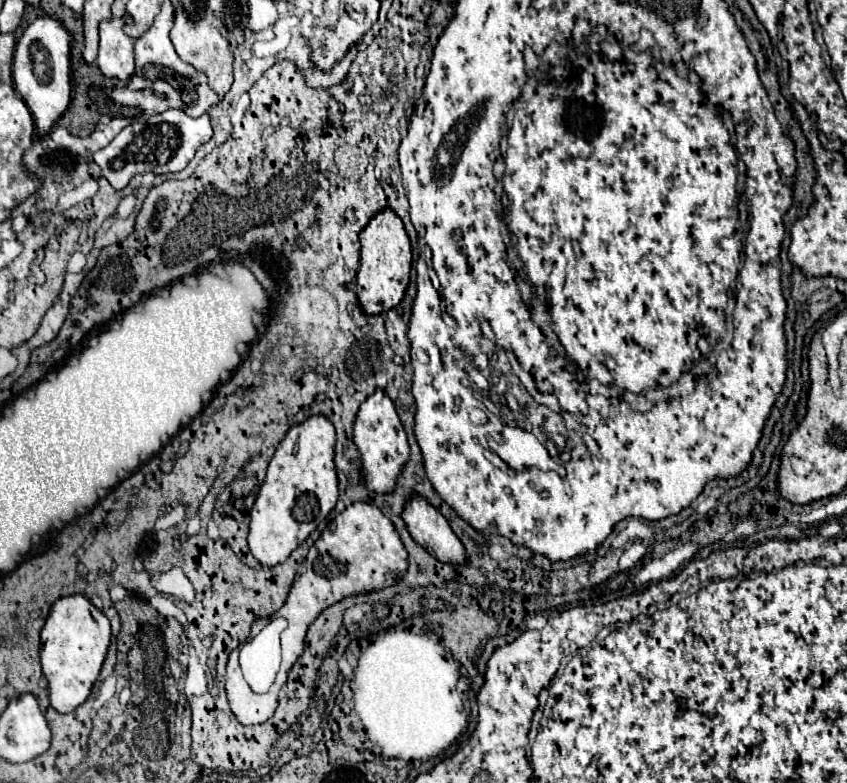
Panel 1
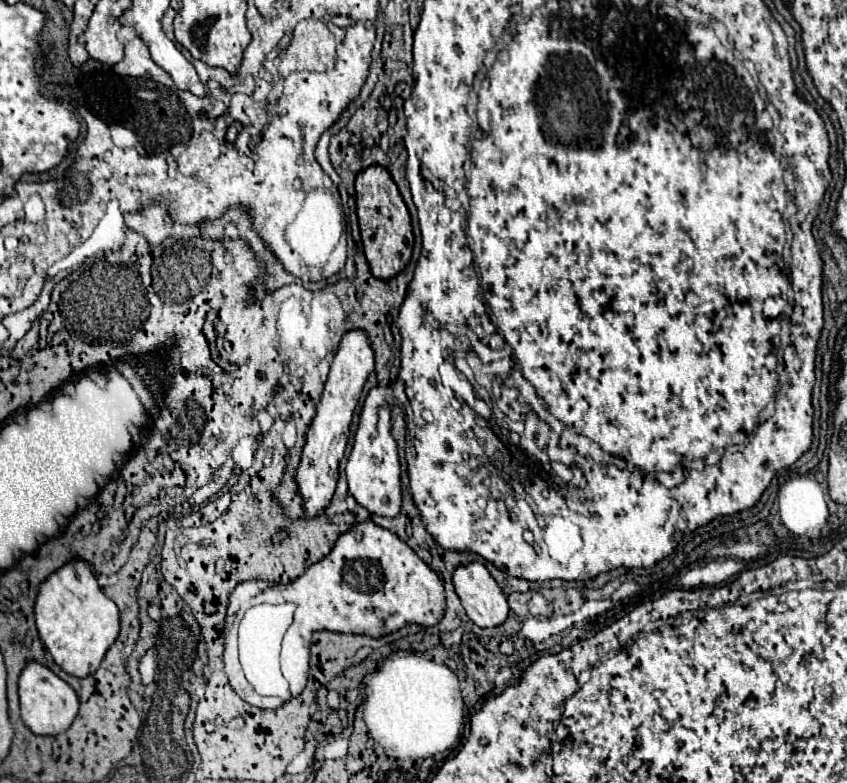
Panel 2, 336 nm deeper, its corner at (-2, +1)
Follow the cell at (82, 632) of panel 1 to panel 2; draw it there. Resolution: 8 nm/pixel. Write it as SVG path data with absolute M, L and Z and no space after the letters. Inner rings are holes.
M70 562L70 564L62 566L62 570L54 572L46 582L42 582L38 598L36 598L36 626L40 632L40 640L44 642L46 650L52 654L54 662L64 672L68 672L70 676L76 676L76 678L92 676L98 670L106 650L114 644L114 640L118 638L118 632L120 632L118 608L112 600L108 600L104 596L88 562Z

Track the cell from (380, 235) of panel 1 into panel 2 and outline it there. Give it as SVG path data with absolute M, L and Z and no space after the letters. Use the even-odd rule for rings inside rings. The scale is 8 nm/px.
M370 166L356 176L356 212L360 220L360 234L370 272L378 280L392 280L400 274L412 256L414 234L408 208L386 168Z

